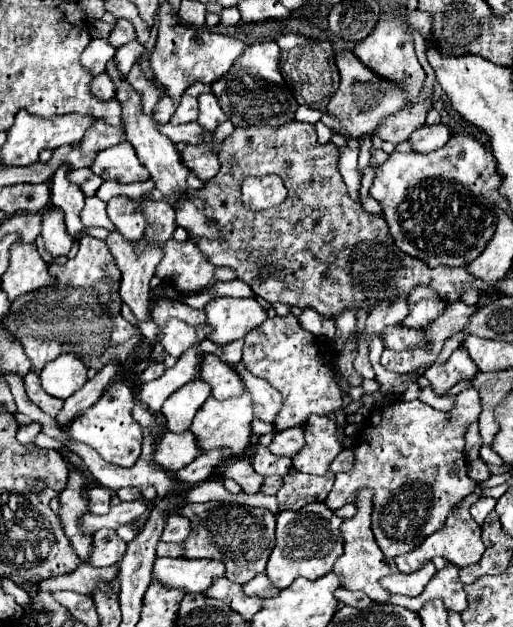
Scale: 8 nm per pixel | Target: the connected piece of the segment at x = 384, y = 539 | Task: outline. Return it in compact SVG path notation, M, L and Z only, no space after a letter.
M474 387L458 393L456 403L450 411L438 411L438 409L434 409L434 407L430 407L418 399L396 401L396 403L386 405L382 409L374 409L372 415L368 417L366 425L362 427L362 431L356 437L354 467L346 473L336 473L334 487L332 487L332 491L324 503L332 511L336 511L346 503L356 503L358 493L362 489L372 489L374 491L374 497L372 497L372 505L374 505L372 531L374 531L378 547L382 549L382 553L386 557L396 557L396 555L412 551L428 535L438 531L444 525L446 517L452 513L452 509L460 501L464 501L464 497L468 497L476 487L476 483L466 475L468 465L464 459L464 433L466 433L468 425L474 419L478 419L480 409L482 409L480 395Z

